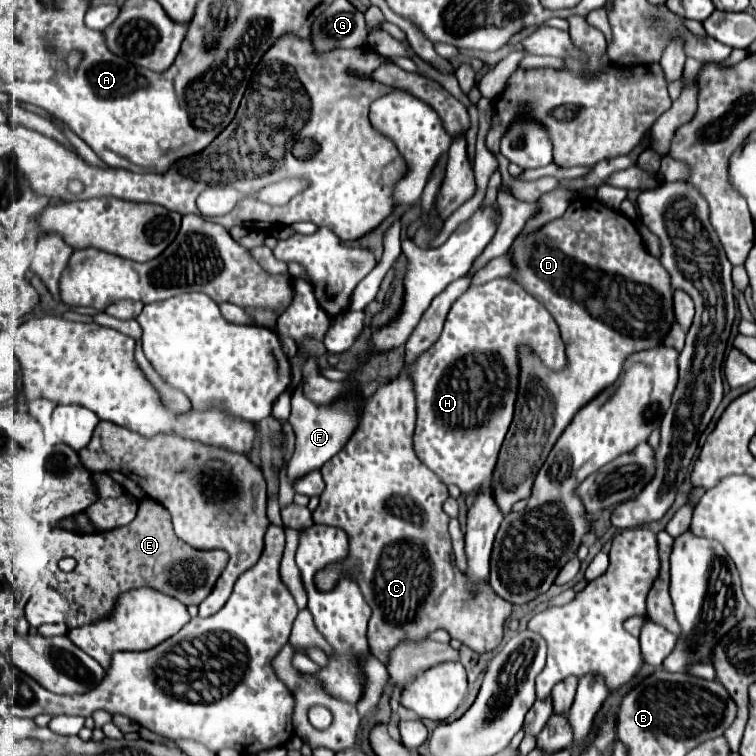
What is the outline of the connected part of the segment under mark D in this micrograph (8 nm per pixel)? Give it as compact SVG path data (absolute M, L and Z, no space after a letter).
M576 197L560 219L550 221L536 233L520 233L508 255L516 265L516 273L510 277L520 281L524 289L528 289L528 293L532 293L556 319L566 347L568 365L560 371L552 371L530 349L520 347L520 389L516 397L516 413L504 439L502 453L496 463L496 481L492 485L502 513L510 513L516 501L530 495L538 469L576 411L618 379L622 363L630 353L660 345L662 337L676 321L668 273L660 261L644 249L635 224L619 211L602 205L598 199Z

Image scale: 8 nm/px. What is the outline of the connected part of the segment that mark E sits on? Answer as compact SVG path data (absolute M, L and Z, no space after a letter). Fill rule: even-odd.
M150 497L140 501L140 509L136 519L130 525L112 529L112 531L100 531L100 533L70 533L64 529L52 529L46 537L46 549L50 551L50 565L42 571L42 579L56 589L70 605L68 609L68 621L66 625L78 627L78 625L88 625L90 621L98 621L110 613L110 609L116 603L116 597L124 591L138 589L138 587L152 587L160 593L166 593L184 605L200 605L212 591L216 579L224 571L228 563L228 553L222 549L212 549L212 551L198 551L194 547L188 547L184 541L180 541L174 535L170 513ZM62 557L74 557L76 559L76 569L72 573L64 573L58 569L58 561Z

